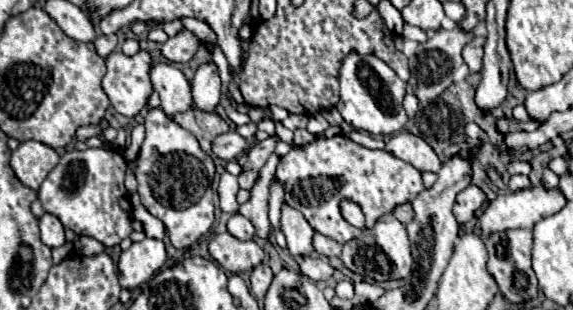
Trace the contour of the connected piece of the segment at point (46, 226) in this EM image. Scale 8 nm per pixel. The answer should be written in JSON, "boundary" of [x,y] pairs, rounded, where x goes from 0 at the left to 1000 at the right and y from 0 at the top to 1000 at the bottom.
{"boundary":[[[75,690],[75,703],[68,703],[68,729],[72,729],[72,774],[75,774],[79,794],[103,800],[103,794],[113,787],[110,723],[96,697]]]}

